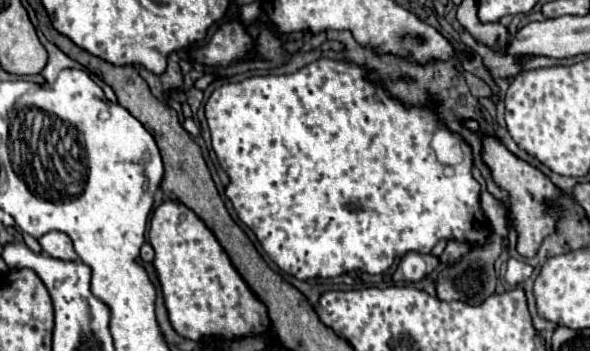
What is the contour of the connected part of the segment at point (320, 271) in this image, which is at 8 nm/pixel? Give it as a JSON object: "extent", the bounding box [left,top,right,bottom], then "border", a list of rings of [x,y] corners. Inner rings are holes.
{"extent":[206,58,492,280],"border":[[[320,58],[304,68],[300,68],[294,74],[284,74],[284,76],[254,76],[246,78],[242,82],[230,82],[222,84],[212,92],[212,96],[206,102],[206,120],[210,126],[212,134],[212,148],[218,156],[220,166],[228,172],[230,184],[226,186],[226,196],[232,200],[234,210],[238,218],[252,228],[256,234],[258,242],[270,256],[270,260],[282,268],[286,274],[296,276],[298,280],[308,280],[308,278],[336,278],[344,272],[350,270],[364,270],[368,274],[380,274],[388,270],[394,262],[394,258],[402,258],[408,252],[420,252],[420,254],[430,254],[432,248],[440,238],[446,240],[468,240],[470,244],[484,244],[486,236],[492,232],[486,216],[480,210],[480,184],[472,178],[472,152],[470,146],[464,139],[456,134],[460,142],[462,159],[460,164],[452,166],[454,174],[444,174],[448,168],[446,164],[438,162],[434,150],[430,148],[430,140],[439,125],[443,125],[440,120],[436,120],[434,114],[428,114],[426,110],[418,108],[406,108],[402,102],[390,98],[380,86],[364,80],[366,72],[358,66]]]}

